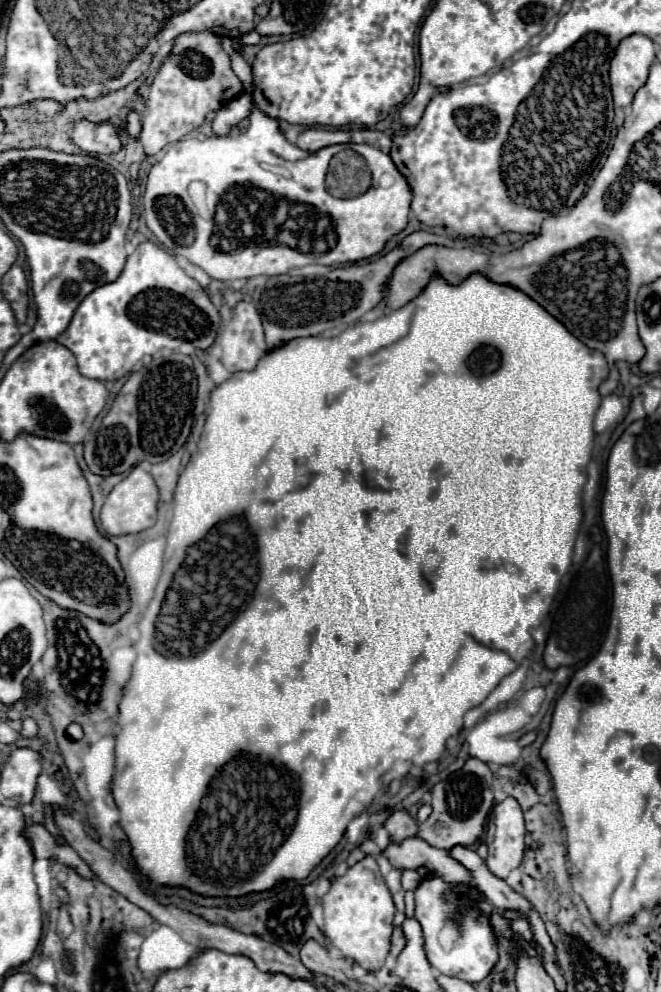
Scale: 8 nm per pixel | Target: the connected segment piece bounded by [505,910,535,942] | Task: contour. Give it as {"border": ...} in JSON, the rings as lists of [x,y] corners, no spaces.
{"border":[[[505,910],[505,916],[513,920],[513,932],[515,932],[515,938],[517,938],[517,936],[523,936],[527,942],[535,942],[533,936],[531,936],[531,932],[529,932],[527,920],[521,918],[519,912],[509,912],[509,910]]]}

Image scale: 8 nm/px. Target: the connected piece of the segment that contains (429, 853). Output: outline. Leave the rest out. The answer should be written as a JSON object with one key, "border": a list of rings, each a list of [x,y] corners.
{"border":[[[407,838],[401,844],[389,844],[387,850],[383,852],[383,856],[395,868],[405,870],[405,868],[425,866],[433,874],[437,874],[439,878],[447,880],[449,884],[473,886],[471,884],[471,872],[461,862],[451,858],[451,854],[447,850],[433,848],[427,842],[423,842],[421,838]]]}

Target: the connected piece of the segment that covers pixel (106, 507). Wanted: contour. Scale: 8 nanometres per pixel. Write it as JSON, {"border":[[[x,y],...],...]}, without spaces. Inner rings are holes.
{"border":[[[135,466],[131,474],[125,480],[121,480],[107,496],[99,514],[103,530],[109,536],[125,536],[125,534],[137,534],[145,528],[151,528],[157,518],[157,498],[159,498],[159,492],[153,482],[153,476],[143,468]]]}

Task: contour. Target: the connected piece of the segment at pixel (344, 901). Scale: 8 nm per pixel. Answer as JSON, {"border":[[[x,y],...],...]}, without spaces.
{"border":[[[367,856],[351,866],[345,876],[335,880],[321,904],[325,912],[325,934],[329,942],[363,970],[379,972],[391,950],[395,904],[383,876],[379,874],[377,860],[373,856]]]}

